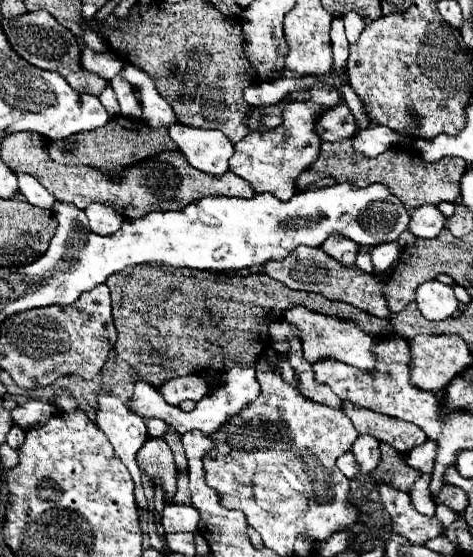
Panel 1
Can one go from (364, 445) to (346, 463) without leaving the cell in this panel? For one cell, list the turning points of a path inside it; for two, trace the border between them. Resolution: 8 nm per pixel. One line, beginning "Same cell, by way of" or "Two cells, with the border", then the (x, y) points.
Two cells, with the border (351, 451), (352, 454), (355, 454), (356, 464), (360, 466), (360, 476)

